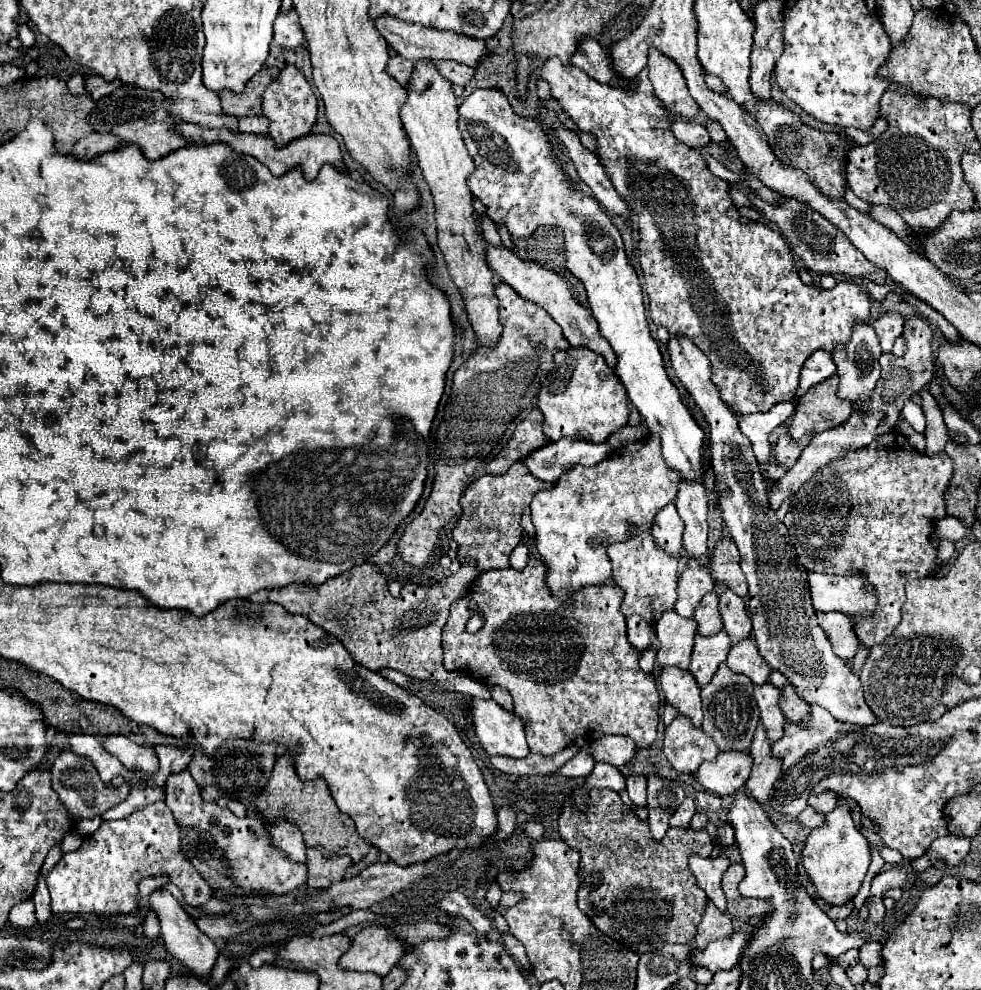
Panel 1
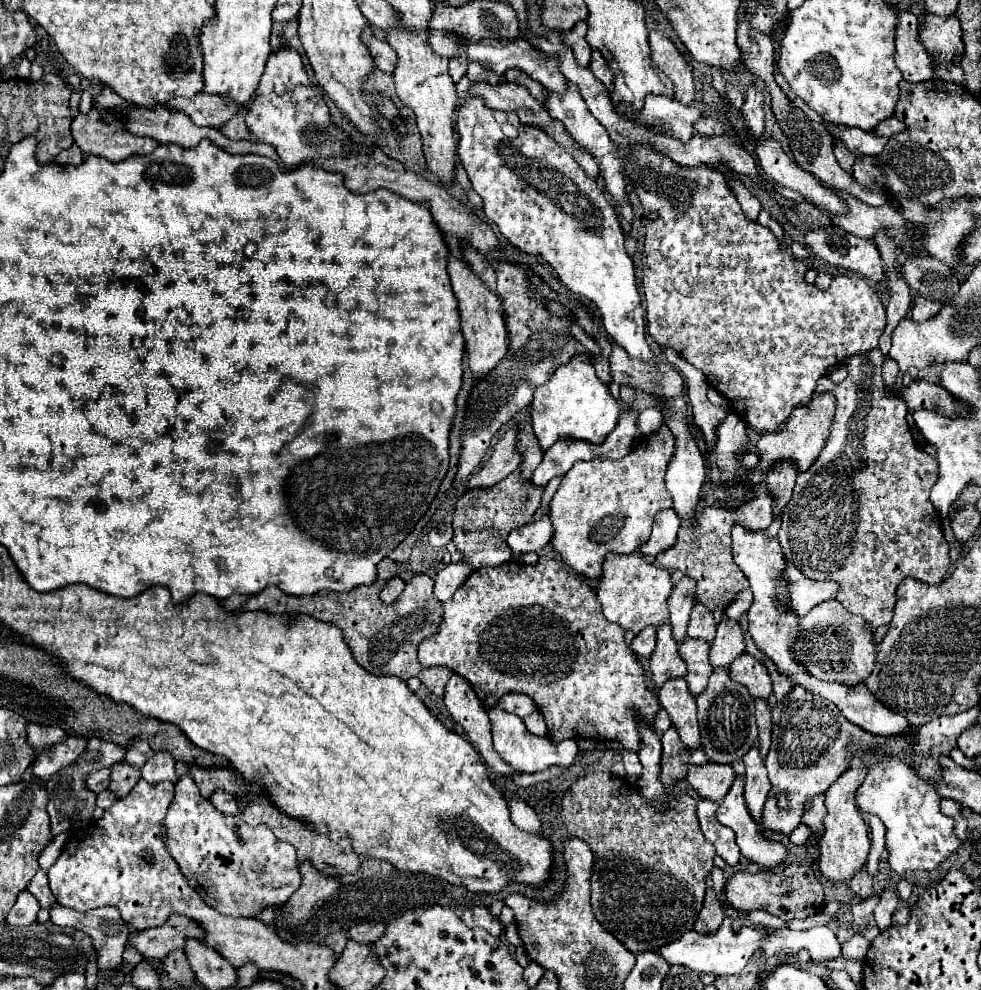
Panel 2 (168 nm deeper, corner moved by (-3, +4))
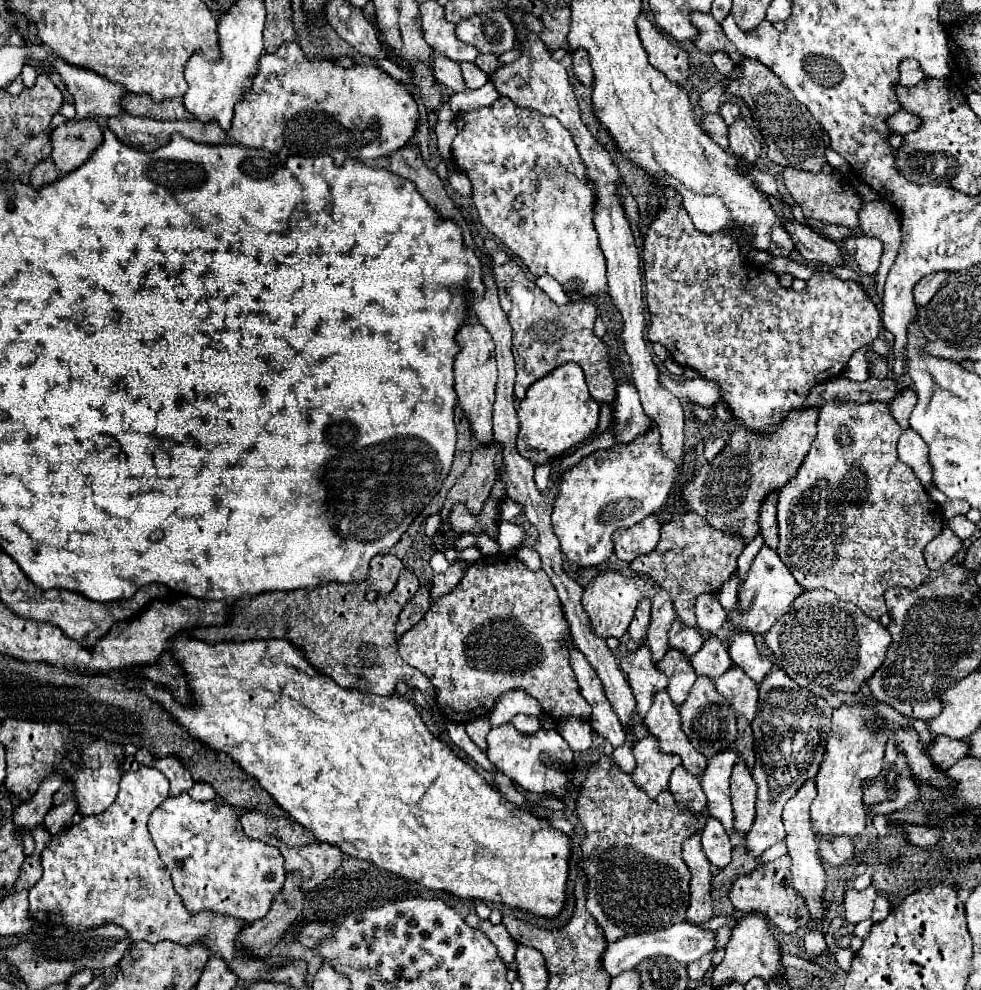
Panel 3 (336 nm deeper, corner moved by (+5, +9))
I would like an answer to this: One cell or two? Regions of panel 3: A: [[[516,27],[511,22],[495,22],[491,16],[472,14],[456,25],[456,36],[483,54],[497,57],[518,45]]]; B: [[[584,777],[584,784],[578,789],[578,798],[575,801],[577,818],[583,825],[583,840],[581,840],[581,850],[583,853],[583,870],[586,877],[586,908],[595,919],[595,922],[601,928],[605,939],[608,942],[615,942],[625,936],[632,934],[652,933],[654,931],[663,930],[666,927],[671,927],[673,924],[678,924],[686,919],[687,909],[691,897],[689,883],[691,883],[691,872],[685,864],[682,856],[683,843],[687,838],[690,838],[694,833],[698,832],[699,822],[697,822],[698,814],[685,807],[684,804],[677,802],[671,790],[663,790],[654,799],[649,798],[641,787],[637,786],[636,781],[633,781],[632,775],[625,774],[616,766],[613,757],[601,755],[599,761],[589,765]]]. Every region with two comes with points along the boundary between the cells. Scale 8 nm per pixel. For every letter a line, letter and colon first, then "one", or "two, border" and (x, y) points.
A: one
B: one

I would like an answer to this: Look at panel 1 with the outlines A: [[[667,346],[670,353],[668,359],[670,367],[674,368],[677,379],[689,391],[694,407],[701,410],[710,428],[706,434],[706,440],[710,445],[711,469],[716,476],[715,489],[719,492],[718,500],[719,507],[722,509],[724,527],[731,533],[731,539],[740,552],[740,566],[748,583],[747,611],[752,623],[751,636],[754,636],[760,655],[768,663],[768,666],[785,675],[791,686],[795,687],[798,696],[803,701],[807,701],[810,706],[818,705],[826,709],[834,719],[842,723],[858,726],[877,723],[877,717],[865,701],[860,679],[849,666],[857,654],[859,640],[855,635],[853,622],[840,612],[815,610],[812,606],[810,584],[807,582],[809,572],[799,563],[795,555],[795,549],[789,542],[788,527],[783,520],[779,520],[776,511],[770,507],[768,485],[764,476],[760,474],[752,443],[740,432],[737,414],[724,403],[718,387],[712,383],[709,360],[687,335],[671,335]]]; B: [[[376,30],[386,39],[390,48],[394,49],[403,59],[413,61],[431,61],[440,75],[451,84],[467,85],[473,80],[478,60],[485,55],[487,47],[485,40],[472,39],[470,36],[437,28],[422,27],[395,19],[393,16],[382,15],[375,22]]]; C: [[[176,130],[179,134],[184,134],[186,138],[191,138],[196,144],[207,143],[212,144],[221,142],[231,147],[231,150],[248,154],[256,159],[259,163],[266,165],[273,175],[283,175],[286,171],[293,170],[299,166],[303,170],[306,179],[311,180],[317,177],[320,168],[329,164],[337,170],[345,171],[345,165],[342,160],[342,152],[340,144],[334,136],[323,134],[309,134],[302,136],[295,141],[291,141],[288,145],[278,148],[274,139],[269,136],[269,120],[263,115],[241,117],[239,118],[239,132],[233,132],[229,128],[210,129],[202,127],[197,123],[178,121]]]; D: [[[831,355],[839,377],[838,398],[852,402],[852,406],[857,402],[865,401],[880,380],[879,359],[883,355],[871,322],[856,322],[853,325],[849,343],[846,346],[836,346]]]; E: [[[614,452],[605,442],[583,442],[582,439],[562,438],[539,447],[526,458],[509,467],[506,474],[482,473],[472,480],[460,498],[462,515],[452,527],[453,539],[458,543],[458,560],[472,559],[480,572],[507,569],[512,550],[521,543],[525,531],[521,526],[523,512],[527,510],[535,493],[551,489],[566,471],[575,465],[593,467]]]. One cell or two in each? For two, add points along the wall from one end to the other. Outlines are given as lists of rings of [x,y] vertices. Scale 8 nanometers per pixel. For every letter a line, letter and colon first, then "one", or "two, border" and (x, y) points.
A: two, border (817, 610), (815, 613), (816, 622), (825, 632), (831, 649), (848, 663)
B: two, border (430, 60), (432, 58), (436, 60), (445, 58), (474, 68)
C: two, border (239, 132), (254, 133), (268, 135)
D: one
E: two, border (520, 462), (535, 477), (543, 481), (554, 482)

